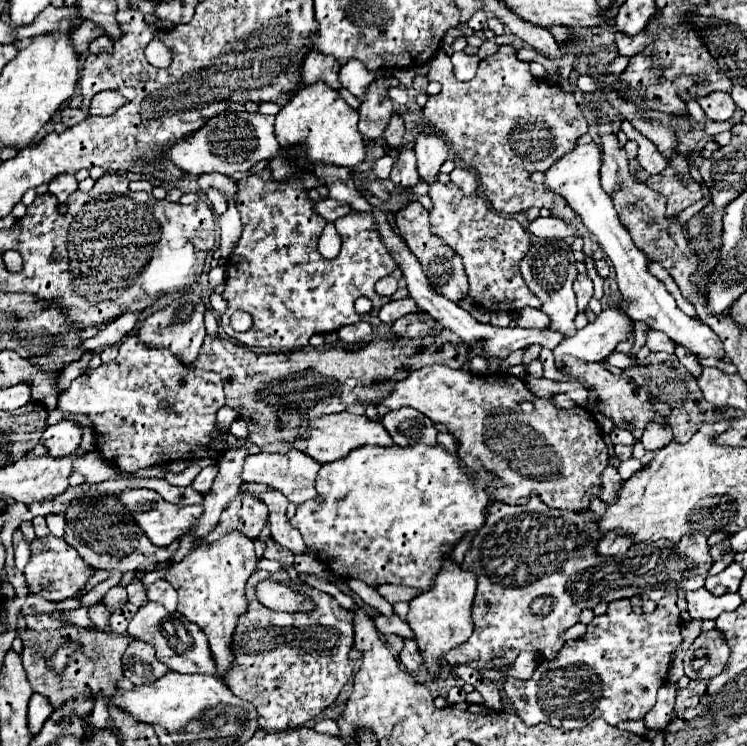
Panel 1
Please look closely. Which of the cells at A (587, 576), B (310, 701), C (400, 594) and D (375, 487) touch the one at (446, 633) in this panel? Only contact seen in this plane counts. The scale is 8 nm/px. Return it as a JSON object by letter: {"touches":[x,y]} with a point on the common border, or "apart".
{"A":{"touches":[472,603]},"B":"apart","C":{"touches":[414,597]},"D":{"touches":[441,566]}}

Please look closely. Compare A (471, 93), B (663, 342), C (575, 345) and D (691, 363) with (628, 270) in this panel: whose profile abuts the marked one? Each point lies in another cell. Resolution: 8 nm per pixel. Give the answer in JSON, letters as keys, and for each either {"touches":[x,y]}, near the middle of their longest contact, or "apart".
{"A":{"touches":[562,198]},"B":{"touches":[665,335]},"C":{"touches":[627,314]},"D":{"touches":[687,350]}}

